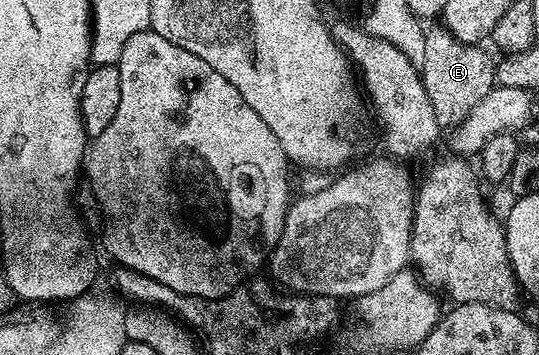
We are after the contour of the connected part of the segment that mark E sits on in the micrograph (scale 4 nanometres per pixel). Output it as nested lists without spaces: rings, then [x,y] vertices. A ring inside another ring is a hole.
[[[444,25],[425,28],[424,61],[420,74],[425,92],[432,103],[439,128],[453,129],[491,92],[496,85],[495,60],[477,43],[462,43]]]

